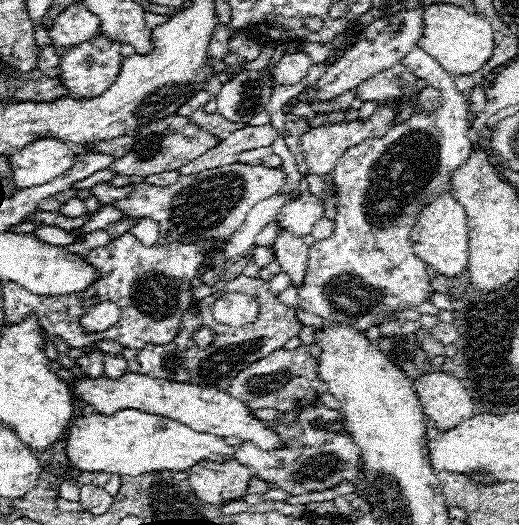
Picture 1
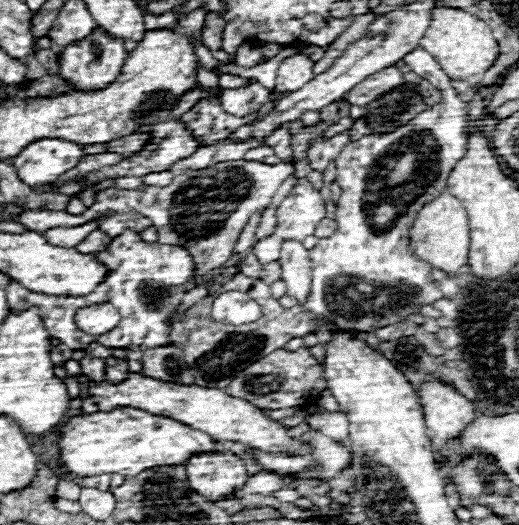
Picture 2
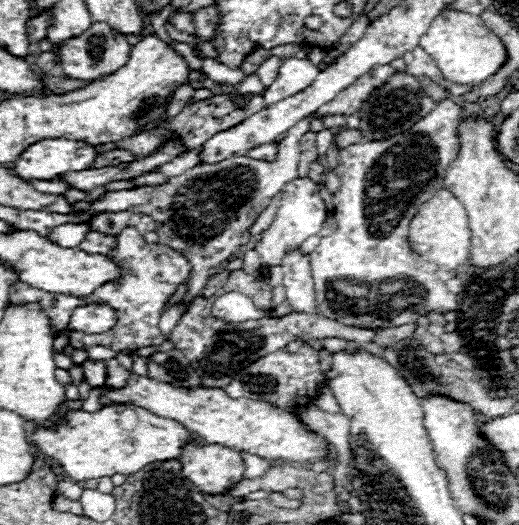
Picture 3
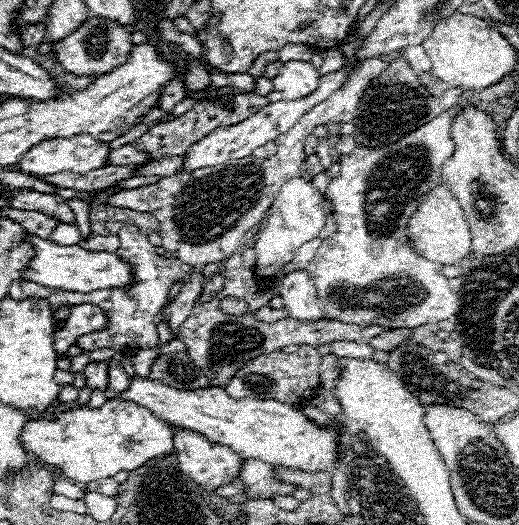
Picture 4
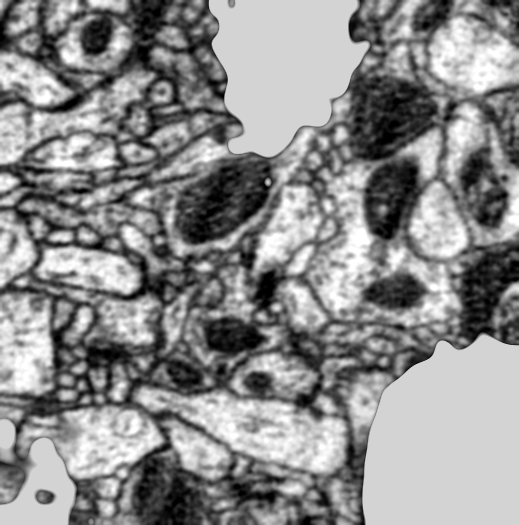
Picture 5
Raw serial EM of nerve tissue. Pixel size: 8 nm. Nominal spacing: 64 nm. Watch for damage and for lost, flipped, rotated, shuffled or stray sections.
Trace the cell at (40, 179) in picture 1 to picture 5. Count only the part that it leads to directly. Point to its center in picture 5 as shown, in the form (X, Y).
(83, 152)

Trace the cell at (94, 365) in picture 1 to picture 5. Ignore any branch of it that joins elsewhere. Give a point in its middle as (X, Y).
(99, 376)

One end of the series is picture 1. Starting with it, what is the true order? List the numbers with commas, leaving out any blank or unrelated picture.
1, 2, 3, 4, 5

